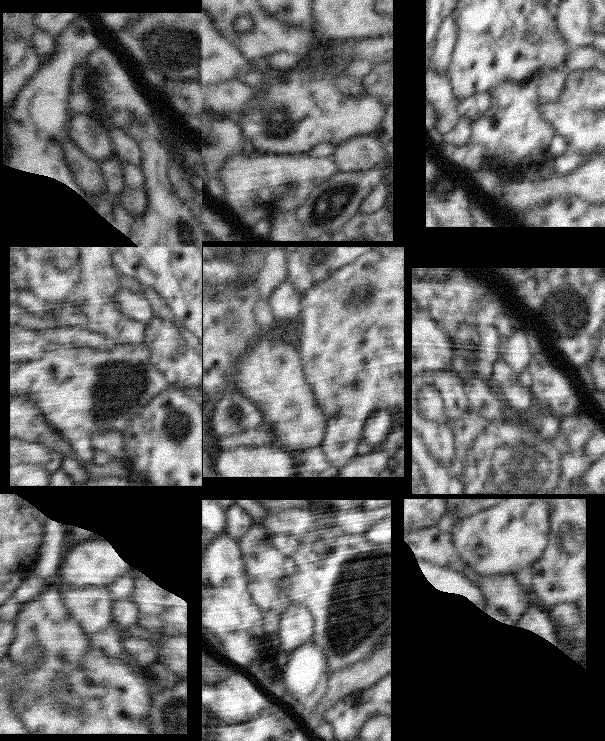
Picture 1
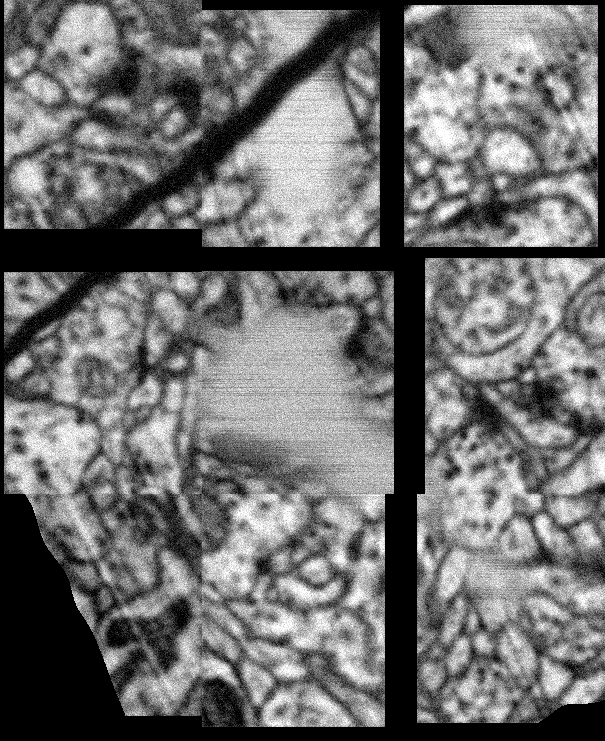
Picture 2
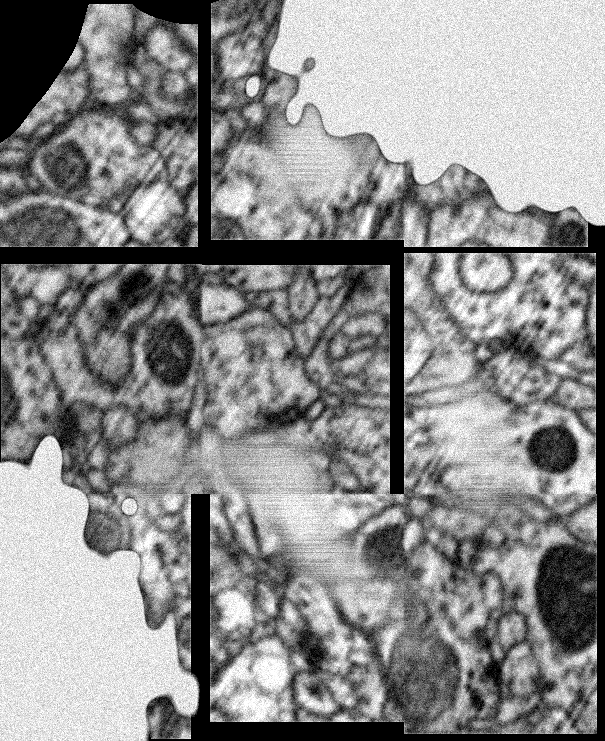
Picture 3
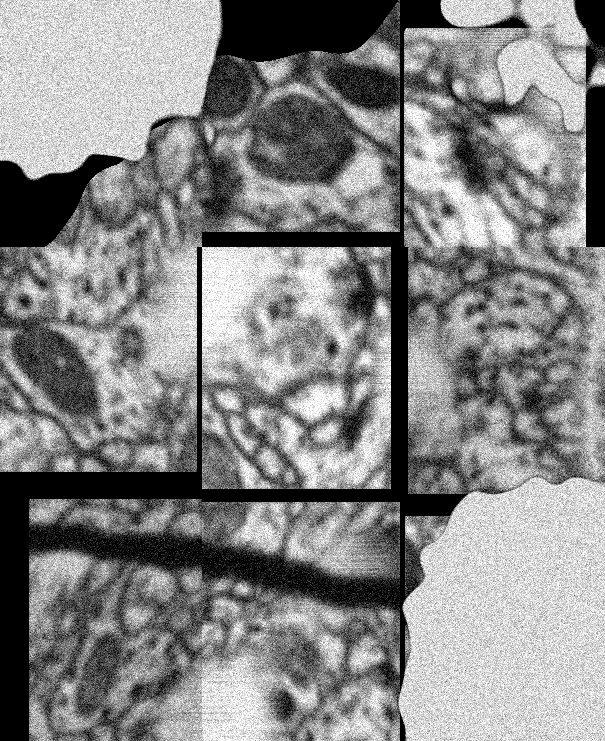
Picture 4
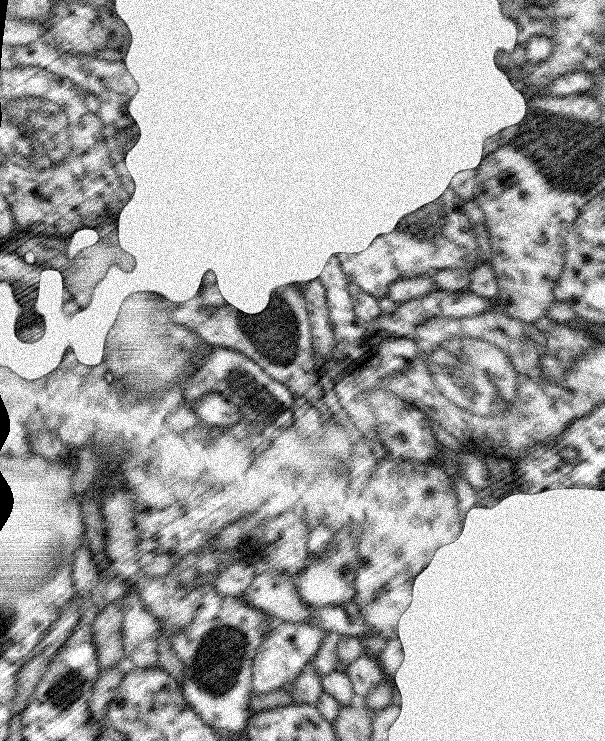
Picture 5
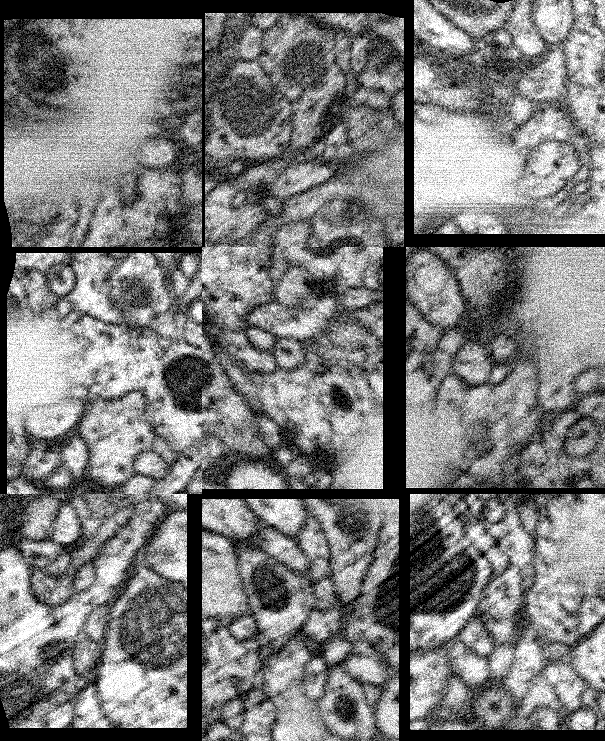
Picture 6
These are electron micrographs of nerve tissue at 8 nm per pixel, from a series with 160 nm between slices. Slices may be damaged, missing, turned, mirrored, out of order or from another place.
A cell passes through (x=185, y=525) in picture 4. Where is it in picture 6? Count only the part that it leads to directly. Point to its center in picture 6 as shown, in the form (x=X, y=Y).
(x=429, y=282)

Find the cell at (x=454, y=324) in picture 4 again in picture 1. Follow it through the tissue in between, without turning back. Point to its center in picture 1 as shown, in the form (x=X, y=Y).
(x=170, y=442)

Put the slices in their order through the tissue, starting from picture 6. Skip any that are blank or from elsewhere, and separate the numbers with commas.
6, 1, 3, 2, 5, 4

